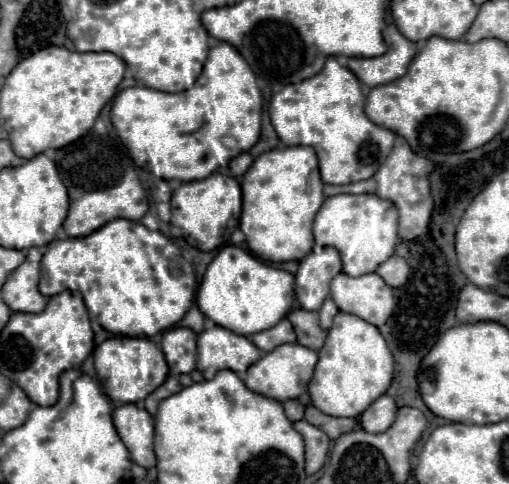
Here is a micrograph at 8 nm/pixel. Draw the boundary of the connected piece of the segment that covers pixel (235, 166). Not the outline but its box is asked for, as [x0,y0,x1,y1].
[230,152,254,178]

